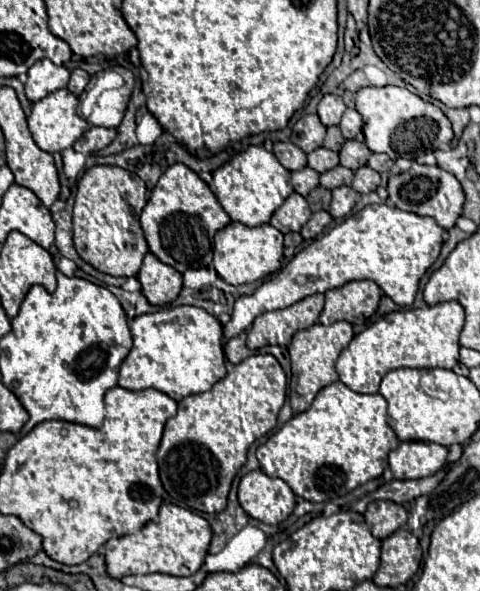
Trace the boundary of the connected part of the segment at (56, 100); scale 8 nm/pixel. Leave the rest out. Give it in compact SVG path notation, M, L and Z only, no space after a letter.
M58 89L32 105L32 115L28 117L28 127L30 127L30 133L36 141L36 145L42 151L58 153L58 151L72 147L90 129L90 123L78 115L78 97L72 95L68 89Z

